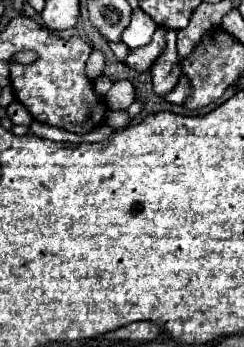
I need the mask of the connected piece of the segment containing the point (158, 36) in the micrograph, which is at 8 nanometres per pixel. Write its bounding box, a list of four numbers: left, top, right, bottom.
[126,27,166,73]

